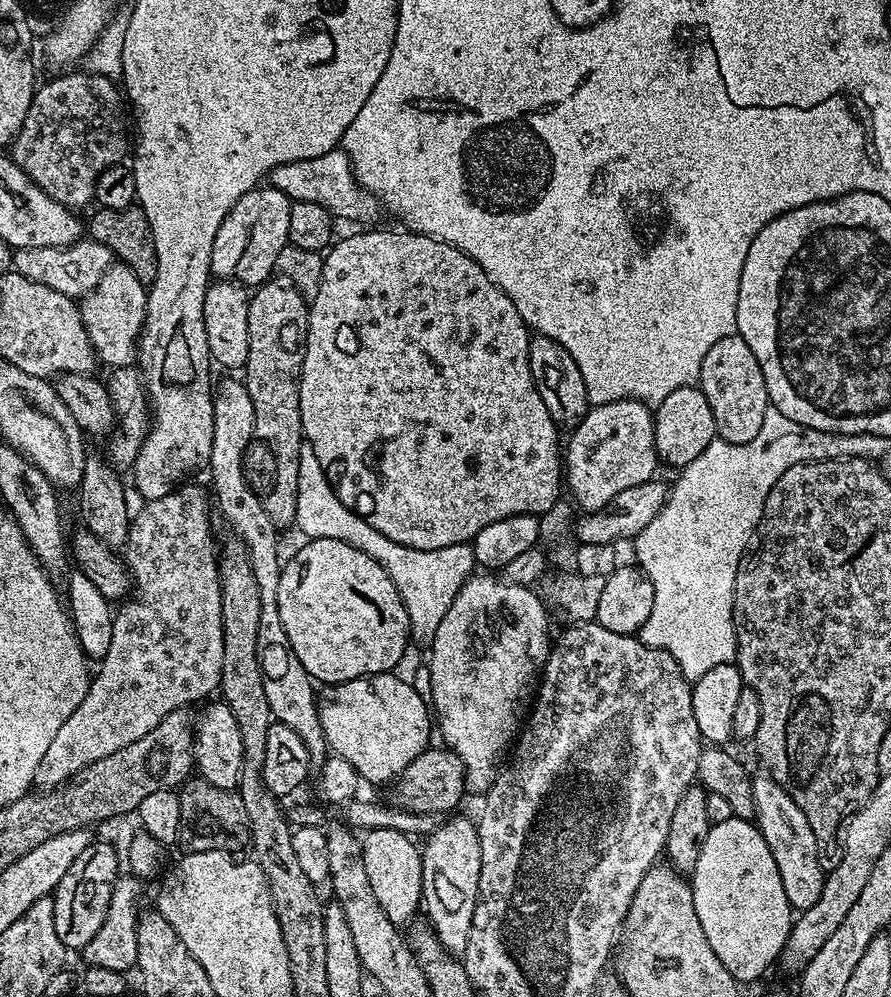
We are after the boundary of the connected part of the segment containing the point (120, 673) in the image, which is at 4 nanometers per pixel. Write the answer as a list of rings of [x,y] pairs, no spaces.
[[[188,482],[177,487],[175,492],[166,494],[166,498],[147,501],[144,507],[131,517],[126,541],[126,549],[128,548],[126,563],[128,571],[132,573],[136,600],[132,600],[133,598],[125,599],[115,609],[114,635],[110,638],[110,650],[104,655],[104,659],[99,661],[97,668],[100,669],[97,672],[95,669],[94,675],[91,677],[86,698],[82,698],[78,710],[74,710],[74,714],[70,714],[70,718],[66,718],[66,722],[62,722],[62,727],[59,728],[58,734],[54,734],[46,754],[42,754],[42,762],[38,762],[34,781],[37,789],[59,788],[61,784],[68,783],[73,776],[78,775],[83,768],[88,768],[94,762],[114,754],[114,750],[122,750],[122,746],[130,746],[130,742],[138,742],[138,738],[146,738],[146,734],[150,734],[150,730],[154,730],[154,726],[158,726],[158,722],[162,722],[162,718],[166,718],[166,714],[179,708],[188,708],[195,700],[200,700],[203,696],[208,696],[211,692],[215,693],[219,689],[220,675],[222,674],[222,646],[224,645],[222,590],[220,589],[221,561],[218,559],[218,544],[212,541],[212,516],[208,513],[208,504],[210,508],[209,493],[207,491],[204,493],[198,485],[192,483]]]

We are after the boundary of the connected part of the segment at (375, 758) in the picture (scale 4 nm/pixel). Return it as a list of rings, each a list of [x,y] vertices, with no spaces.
[[[395,671],[379,672],[373,676],[363,676],[333,684],[327,689],[328,697],[319,701],[320,721],[329,749],[335,755],[346,758],[350,766],[360,775],[361,781],[372,784],[388,784],[399,781],[400,775],[430,747],[431,736],[434,736],[434,716],[430,711],[429,701],[418,694],[415,683],[396,676]]]

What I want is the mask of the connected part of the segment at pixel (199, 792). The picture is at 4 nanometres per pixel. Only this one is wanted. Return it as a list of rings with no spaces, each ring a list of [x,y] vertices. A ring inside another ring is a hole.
[[[189,778],[180,785],[178,795],[182,806],[179,843],[185,844],[188,852],[222,850],[236,854],[239,848],[247,849],[251,845],[250,818],[246,818],[246,806],[242,806],[239,791],[210,786],[210,782],[199,778]]]

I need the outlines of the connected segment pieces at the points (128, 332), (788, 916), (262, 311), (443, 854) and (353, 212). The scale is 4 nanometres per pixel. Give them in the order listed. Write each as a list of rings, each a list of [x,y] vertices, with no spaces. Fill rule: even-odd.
[[[113,262],[102,274],[100,284],[79,301],[82,322],[96,351],[99,363],[109,369],[129,367],[137,359],[140,332],[144,329],[144,315],[148,309],[146,285],[134,278],[134,270]]]
[[[733,818],[726,822],[713,824],[706,834],[706,842],[702,842],[702,854],[698,854],[696,868],[690,874],[690,883],[694,910],[698,914],[698,922],[702,922],[702,934],[706,934],[706,942],[710,942],[710,950],[714,950],[714,954],[718,954],[718,962],[722,962],[722,966],[726,966],[726,970],[730,970],[730,974],[736,981],[756,980],[771,964],[775,965],[779,961],[780,952],[786,946],[786,938],[794,923],[794,910],[786,898],[786,890],[782,890],[782,874],[778,874],[778,862],[774,862],[774,854],[770,854],[770,846],[766,846],[766,838],[762,838],[762,834],[756,829],[752,820]]]
[[[272,278],[259,285],[250,296],[250,354],[246,358],[242,369],[242,383],[250,394],[250,402],[254,402],[254,434],[252,441],[248,443],[248,451],[244,454],[244,477],[249,486],[257,492],[263,494],[264,509],[266,514],[270,514],[270,522],[274,522],[277,529],[292,528],[296,523],[296,511],[298,510],[298,466],[300,465],[300,446],[305,443],[304,431],[302,430],[302,414],[300,413],[300,371],[304,361],[304,347],[308,337],[308,306],[309,301],[301,296],[299,290],[293,288],[287,282]]]
[[[460,815],[445,819],[444,824],[427,837],[428,845],[423,845],[421,858],[422,908],[428,911],[427,923],[436,932],[441,946],[453,954],[463,954],[468,945],[482,870],[476,824]]]
[[[343,147],[331,148],[326,154],[318,154],[318,158],[306,158],[302,162],[286,162],[270,173],[271,187],[286,194],[293,202],[318,202],[337,221],[353,220],[356,226],[372,226],[382,213],[381,197],[368,192],[356,180],[352,171],[352,163]]]

